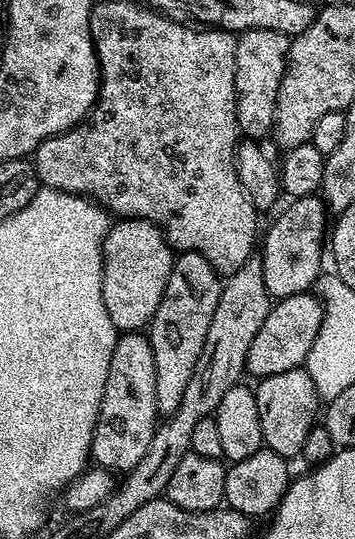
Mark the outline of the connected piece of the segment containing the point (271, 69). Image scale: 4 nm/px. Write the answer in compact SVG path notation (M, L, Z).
M243 30L236 38L234 61L234 91L236 92L236 120L239 131L247 139L262 140L274 128L276 96L280 80L286 71L286 57L290 55L291 35L271 30Z

